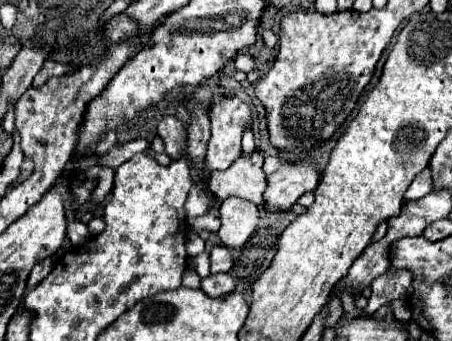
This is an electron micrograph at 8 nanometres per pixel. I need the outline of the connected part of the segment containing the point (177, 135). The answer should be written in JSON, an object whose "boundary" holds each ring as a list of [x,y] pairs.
{"boundary":[[[167,115],[161,119],[159,135],[165,141],[165,153],[169,157],[177,157],[179,151],[183,151],[187,147],[187,135],[185,133],[187,131],[181,127],[181,123],[173,115]]]}

